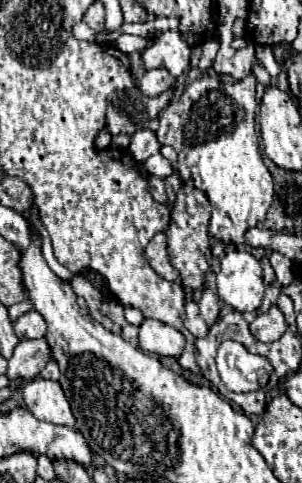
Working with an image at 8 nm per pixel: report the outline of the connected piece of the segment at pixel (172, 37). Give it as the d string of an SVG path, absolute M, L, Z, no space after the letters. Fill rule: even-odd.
M180 31L160 33L156 43L142 51L142 61L146 69L168 69L174 77L190 67L190 53L196 45L188 45Z

